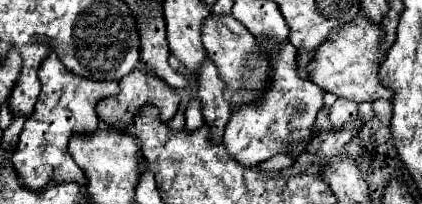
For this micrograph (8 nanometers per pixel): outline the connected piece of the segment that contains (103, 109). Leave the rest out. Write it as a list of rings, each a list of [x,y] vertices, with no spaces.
[[[135,70],[131,74],[127,74],[125,78],[119,80],[121,92],[115,98],[105,98],[97,104],[97,116],[99,120],[103,120],[107,126],[111,128],[119,128],[119,130],[129,130],[133,118],[141,112],[141,108],[145,104],[157,106],[159,114],[161,114],[161,122],[169,122],[175,114],[177,114],[177,104],[179,104],[179,96],[175,94],[175,90],[171,86],[167,86],[161,78],[157,78],[155,74],[147,74],[141,70]]]

